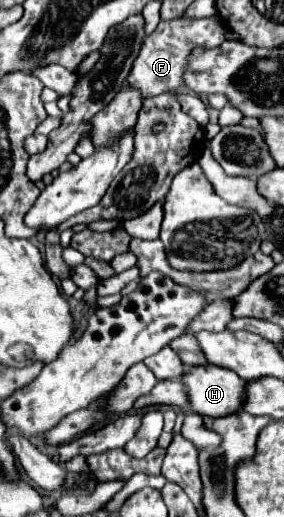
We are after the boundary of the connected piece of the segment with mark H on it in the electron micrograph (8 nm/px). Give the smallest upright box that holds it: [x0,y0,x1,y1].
[181,365,247,417]

